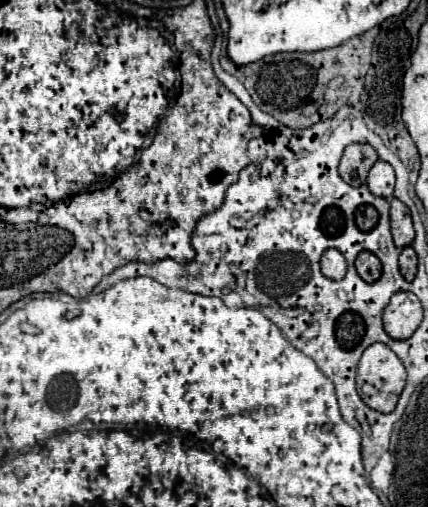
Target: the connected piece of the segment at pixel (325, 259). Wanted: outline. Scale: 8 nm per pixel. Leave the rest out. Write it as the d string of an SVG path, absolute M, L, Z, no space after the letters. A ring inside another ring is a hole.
M330 248L322 254L320 266L322 266L322 274L328 276L330 280L342 280L346 274L346 260L336 248Z

